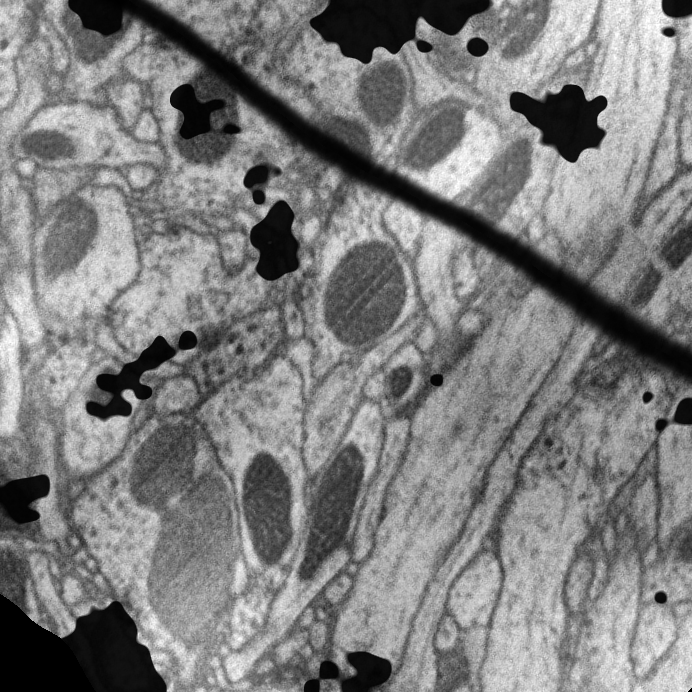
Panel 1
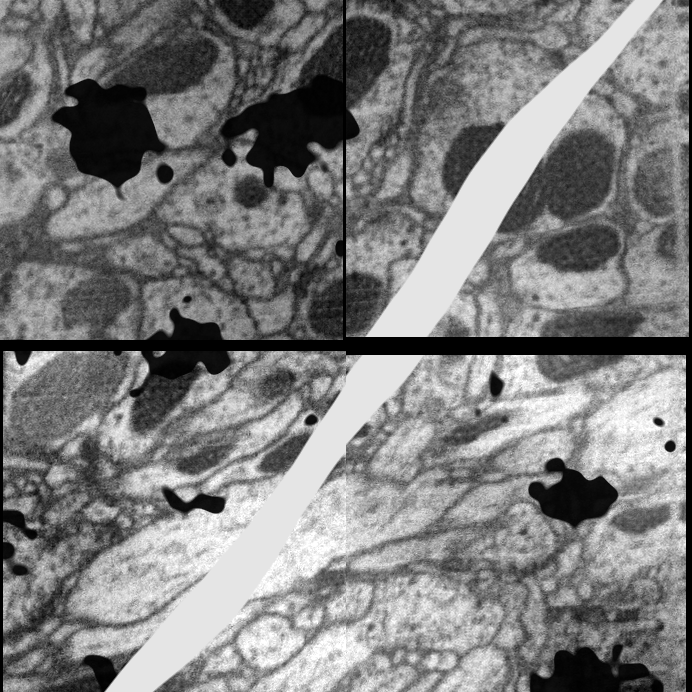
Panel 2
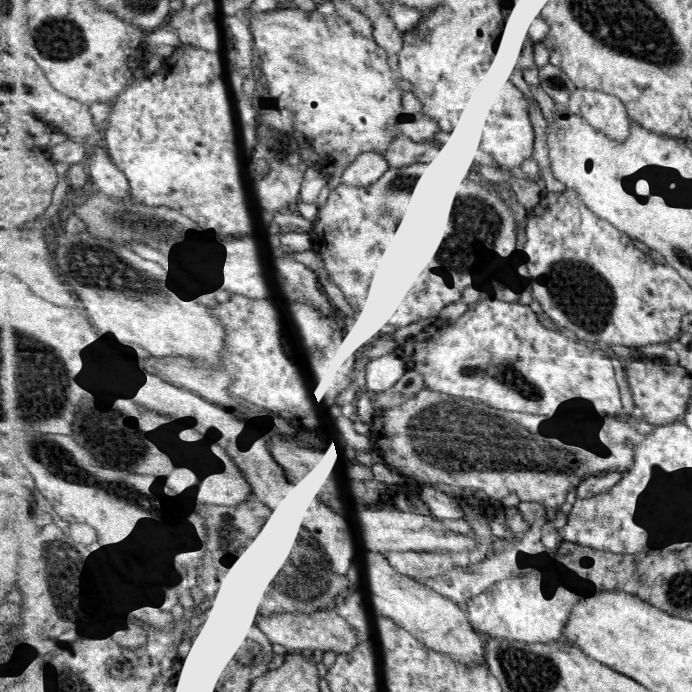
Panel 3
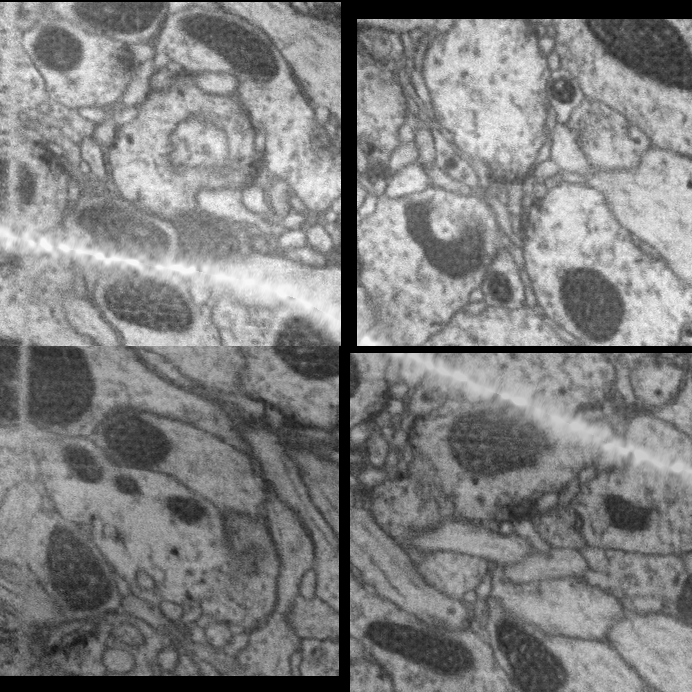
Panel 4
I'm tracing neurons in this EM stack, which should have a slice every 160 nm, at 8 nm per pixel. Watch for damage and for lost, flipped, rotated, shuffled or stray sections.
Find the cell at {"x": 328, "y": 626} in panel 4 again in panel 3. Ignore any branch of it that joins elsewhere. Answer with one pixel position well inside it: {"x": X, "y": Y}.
{"x": 327, "y": 631}

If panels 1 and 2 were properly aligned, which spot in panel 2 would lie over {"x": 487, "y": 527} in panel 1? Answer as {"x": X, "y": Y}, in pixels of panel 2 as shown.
{"x": 328, "y": 593}

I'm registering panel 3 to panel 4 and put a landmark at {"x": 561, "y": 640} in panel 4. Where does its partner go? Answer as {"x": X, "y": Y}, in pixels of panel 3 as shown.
{"x": 548, "y": 641}

